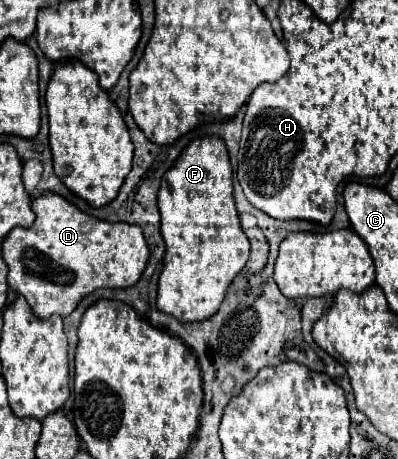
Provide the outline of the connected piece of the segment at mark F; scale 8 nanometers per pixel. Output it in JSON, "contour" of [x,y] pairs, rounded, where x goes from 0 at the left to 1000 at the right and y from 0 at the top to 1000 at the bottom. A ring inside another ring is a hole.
{"contour":[[[497,298],[452,333],[402,399],[397,455],[417,529],[397,673],[457,704],[513,699],[548,678],[573,621],[613,586],[628,556],[628,529],[588,451],[573,325],[553,298]]]}

